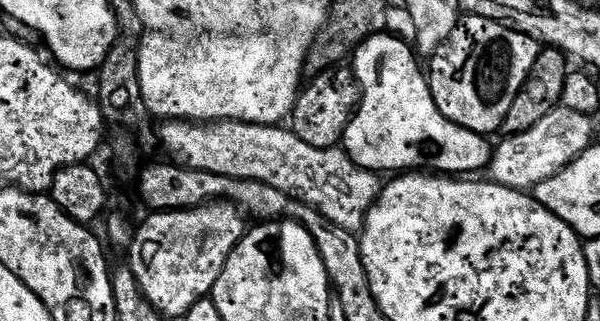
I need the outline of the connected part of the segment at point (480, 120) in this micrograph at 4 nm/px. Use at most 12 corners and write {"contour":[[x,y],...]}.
{"contour":[[464,17],[429,58],[449,121],[502,131],[540,43]]}

